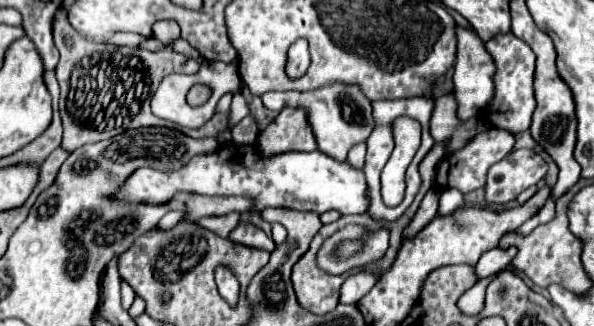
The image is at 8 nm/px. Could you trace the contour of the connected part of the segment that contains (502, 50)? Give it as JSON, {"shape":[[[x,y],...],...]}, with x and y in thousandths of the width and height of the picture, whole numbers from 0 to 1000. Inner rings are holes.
{"shape":[[[862,101],[825,120],[818,132],[818,150],[825,156],[825,169],[832,175],[832,193],[835,193],[835,230],[832,230],[835,291],[832,291],[828,322],[811,340],[811,365],[838,396],[855,396],[862,408],[892,396],[896,347],[902,334],[902,310],[899,310],[902,175],[899,175],[899,156],[882,126],[872,126],[872,113],[865,113]]]}

